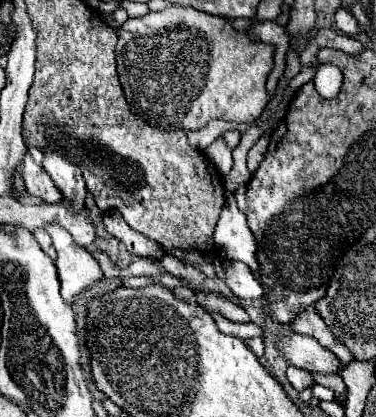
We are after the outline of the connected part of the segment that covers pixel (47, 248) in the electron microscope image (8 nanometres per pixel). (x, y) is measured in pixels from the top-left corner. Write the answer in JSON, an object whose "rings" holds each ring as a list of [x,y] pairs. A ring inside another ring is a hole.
{"rings":[[[42,229],[35,230],[34,236],[36,240],[38,240],[40,248],[42,248],[42,250],[44,250],[44,252],[46,252],[48,256],[56,256],[56,250],[54,250],[52,240],[44,230]]]}

